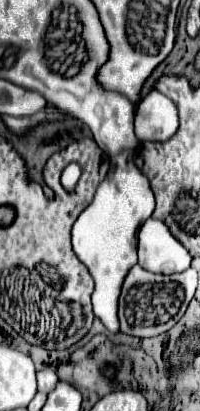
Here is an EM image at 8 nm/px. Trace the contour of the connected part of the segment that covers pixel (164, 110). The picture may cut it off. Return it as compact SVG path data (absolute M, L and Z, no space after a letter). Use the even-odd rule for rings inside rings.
M151 91L135 113L135 135L139 141L165 141L173 137L179 127L179 115L175 103L159 93Z

